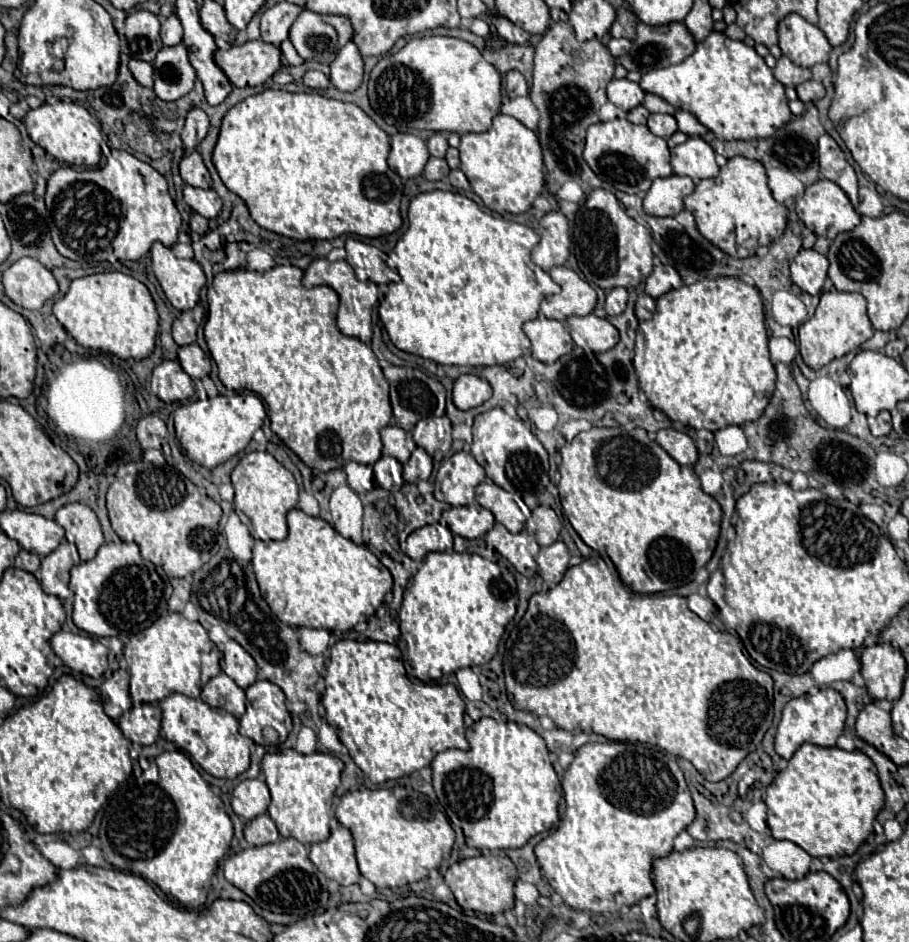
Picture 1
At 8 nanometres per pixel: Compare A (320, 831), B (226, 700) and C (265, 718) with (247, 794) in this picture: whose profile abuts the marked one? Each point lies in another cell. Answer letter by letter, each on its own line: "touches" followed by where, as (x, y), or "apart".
A: touches (268, 790)
B: apart
C: apart

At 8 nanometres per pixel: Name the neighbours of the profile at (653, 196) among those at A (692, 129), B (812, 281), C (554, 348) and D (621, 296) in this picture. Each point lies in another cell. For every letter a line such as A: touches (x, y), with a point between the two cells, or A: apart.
A: apart
B: apart
C: apart
D: apart

